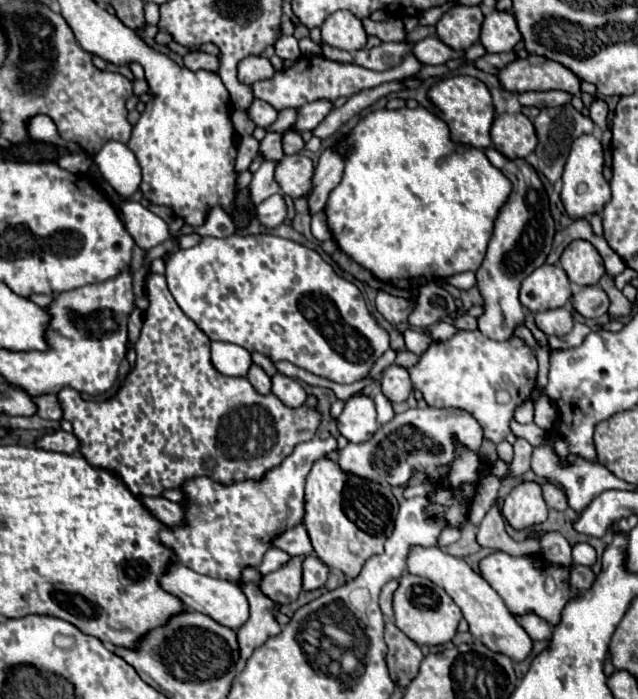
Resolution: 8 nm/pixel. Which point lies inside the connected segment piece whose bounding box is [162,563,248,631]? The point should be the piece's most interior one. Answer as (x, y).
(223, 601)

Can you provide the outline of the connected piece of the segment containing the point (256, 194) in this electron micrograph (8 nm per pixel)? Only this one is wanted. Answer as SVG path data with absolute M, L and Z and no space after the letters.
M264 161L260 169L254 173L250 183L250 199L254 205L262 203L264 199L280 191L280 185L276 185L274 179L274 171L276 171L276 161Z

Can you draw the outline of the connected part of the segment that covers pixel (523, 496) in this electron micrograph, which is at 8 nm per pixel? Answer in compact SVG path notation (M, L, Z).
M522 481L504 499L502 513L514 529L544 523L548 519L548 505L544 505L542 489L536 481Z

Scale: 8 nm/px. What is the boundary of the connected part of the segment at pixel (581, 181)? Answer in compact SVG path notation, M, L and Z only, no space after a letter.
M582 135L572 143L570 155L566 159L564 167L564 187L562 187L562 203L568 211L570 217L586 217L590 213L600 213L604 209L604 203L610 199L610 185L602 177L602 167L604 167L604 153L602 145L594 135Z

